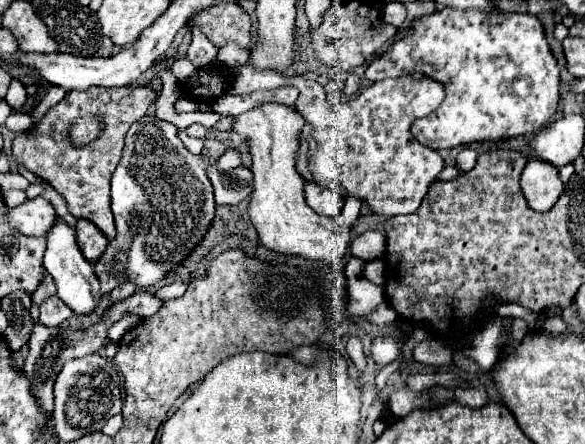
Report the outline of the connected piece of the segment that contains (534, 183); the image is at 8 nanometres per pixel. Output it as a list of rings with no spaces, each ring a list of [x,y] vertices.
[[[528,158],[520,186],[524,198],[528,200],[528,206],[536,212],[550,210],[564,192],[564,182],[558,176],[558,168],[538,158]]]

